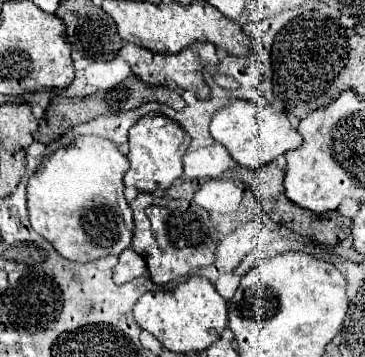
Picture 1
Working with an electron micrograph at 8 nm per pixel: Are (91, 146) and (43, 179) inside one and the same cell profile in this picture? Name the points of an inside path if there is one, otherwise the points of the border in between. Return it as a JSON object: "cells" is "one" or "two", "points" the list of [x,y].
{"cells":"one","points":[[72,176]]}

